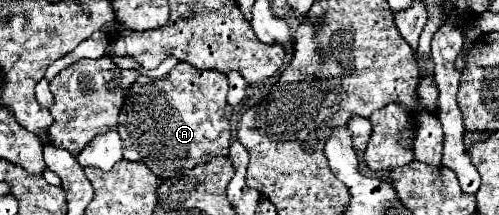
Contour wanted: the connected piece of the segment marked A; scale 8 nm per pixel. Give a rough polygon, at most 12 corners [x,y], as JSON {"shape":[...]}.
{"shape":[[139,76],[123,158],[165,180],[227,156],[227,76]]}

